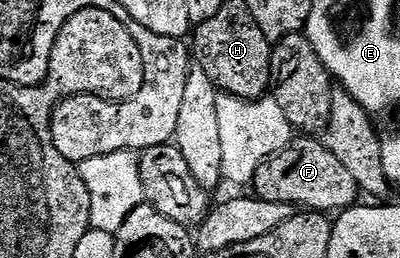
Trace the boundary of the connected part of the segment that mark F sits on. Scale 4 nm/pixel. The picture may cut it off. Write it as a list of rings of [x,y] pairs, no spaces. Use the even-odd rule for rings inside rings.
[[[308,134],[293,138],[285,148],[275,152],[269,160],[264,160],[250,181],[250,188],[257,200],[293,204],[297,210],[323,212],[325,214],[336,214],[341,210],[353,207],[357,203],[356,196],[361,195],[361,190],[355,184],[349,171],[338,162],[337,158],[330,154],[330,150],[321,144],[319,139]]]

